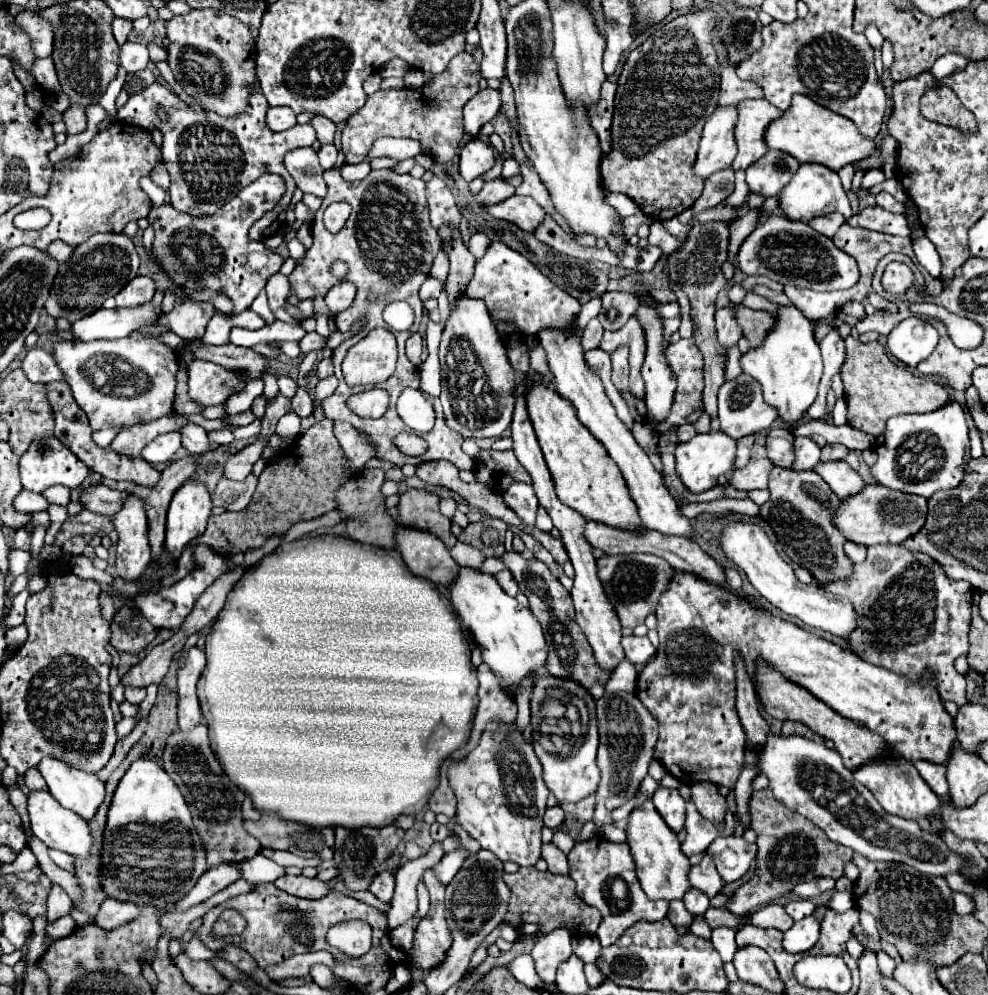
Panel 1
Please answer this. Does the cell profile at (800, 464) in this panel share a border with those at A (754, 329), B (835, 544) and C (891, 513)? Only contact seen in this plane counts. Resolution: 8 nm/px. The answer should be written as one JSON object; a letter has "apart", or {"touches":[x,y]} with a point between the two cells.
{"A":"apart","B":{"touches":[801,470]},"C":"apart"}

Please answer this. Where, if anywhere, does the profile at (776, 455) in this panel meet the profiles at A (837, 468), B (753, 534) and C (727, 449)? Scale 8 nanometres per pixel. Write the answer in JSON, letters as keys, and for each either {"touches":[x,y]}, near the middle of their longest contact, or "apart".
{"A":"apart","B":"apart","C":"apart"}

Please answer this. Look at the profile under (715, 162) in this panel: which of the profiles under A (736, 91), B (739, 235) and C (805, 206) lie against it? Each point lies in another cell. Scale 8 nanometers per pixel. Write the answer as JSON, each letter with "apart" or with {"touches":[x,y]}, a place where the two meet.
{"A":{"touches":[726,104]},"B":"apart","C":"apart"}

